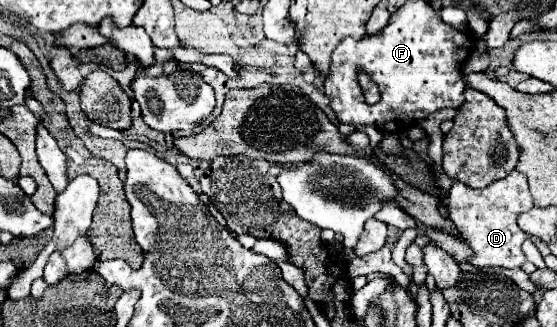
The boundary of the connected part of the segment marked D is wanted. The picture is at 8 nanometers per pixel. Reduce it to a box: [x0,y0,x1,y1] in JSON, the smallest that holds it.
[446,170,534,268]

